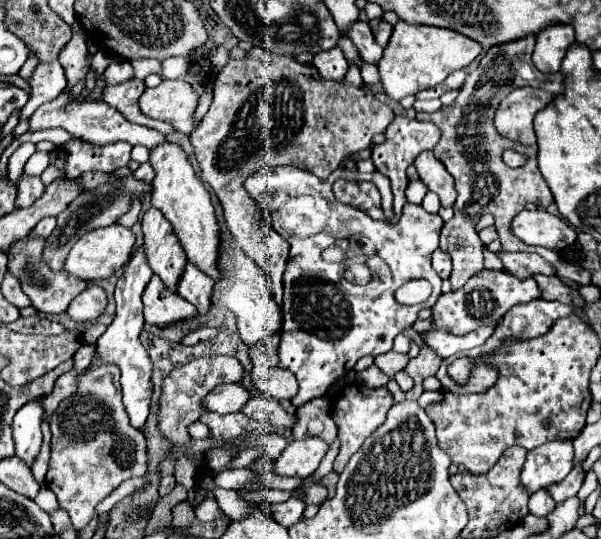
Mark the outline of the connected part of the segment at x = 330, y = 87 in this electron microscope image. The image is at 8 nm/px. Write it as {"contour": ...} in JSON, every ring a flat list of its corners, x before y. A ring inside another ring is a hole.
{"contour":[[254,47,244,61,230,59,218,73,214,101,190,135,202,169,202,179,208,181,218,195,226,225,234,237,223,254,226,255,224,263,235,257,236,249,248,253,248,257,266,271,268,281,272,281,272,294,280,308,290,245,266,225,262,209,256,207,256,201,244,189,244,179,262,167,276,165,292,165,326,179,340,165,344,155,370,149,376,171,392,181,394,207,400,209,406,203,406,169,422,151,434,149,438,139,440,129,436,125,406,115,394,117,390,107,384,107,374,99,370,87,354,87,344,79,324,79,312,65,302,65,290,55,274,55,260,47],[384,131,388,139,382,145,372,143,372,137]]}

